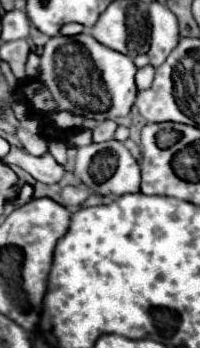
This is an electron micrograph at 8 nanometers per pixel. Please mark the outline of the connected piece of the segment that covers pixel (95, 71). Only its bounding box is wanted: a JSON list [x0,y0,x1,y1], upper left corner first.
[38,33,136,123]

